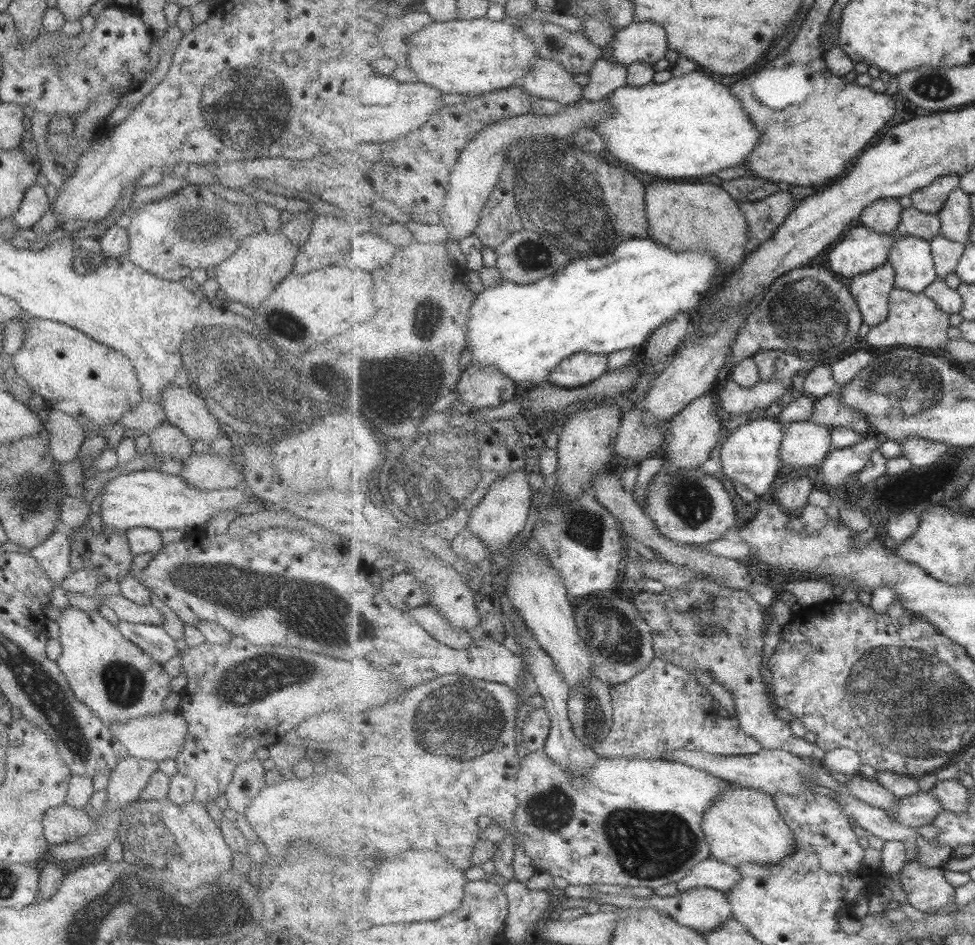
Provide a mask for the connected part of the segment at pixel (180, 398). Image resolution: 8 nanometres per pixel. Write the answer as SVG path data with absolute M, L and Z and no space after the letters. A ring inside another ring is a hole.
M167 385L158 394L158 399L166 420L188 439L209 444L219 438L219 420L207 410L204 400L189 388Z

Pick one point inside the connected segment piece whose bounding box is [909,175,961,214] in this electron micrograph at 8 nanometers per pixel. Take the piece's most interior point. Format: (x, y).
(931, 199)

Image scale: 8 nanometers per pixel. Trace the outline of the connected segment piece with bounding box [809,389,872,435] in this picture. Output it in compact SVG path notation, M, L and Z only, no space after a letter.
M838 390L830 392L816 401L815 412L809 421L829 428L849 427L857 432L868 434L872 426L868 418L857 409L849 408Z

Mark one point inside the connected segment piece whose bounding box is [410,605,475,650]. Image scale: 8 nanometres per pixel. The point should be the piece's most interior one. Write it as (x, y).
(432, 620)

